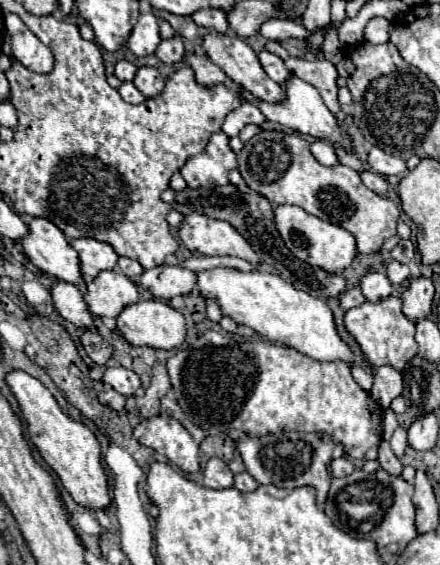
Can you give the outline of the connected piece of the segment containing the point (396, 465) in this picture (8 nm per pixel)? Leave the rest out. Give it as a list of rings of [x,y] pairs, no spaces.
[[[381,441],[381,445],[379,445],[379,463],[391,475],[399,475],[401,469],[403,469],[401,461],[395,457],[395,453],[391,451],[391,447],[389,447],[387,441]]]

